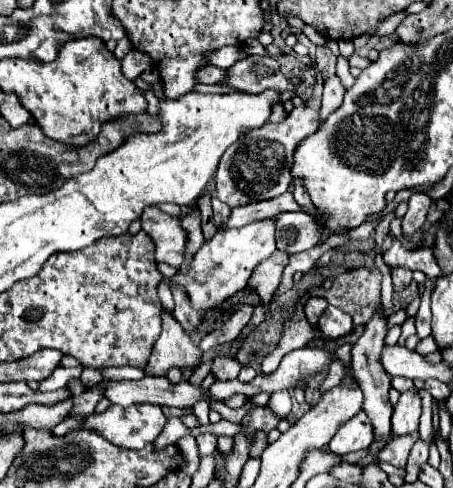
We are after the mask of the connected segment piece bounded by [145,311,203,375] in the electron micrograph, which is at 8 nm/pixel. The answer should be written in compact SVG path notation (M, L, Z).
M163 311L161 319L163 319L163 331L151 351L145 375L165 375L173 367L199 365L203 353L191 341L189 333L183 331L181 323L173 317L173 313Z

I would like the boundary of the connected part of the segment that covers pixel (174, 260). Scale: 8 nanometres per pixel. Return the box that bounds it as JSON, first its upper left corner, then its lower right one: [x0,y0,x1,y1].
[141,207,187,267]

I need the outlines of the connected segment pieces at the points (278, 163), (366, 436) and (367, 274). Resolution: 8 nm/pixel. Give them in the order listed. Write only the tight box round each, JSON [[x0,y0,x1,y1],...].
[[215,107,319,207],[329,411,373,455],[311,267,381,325]]

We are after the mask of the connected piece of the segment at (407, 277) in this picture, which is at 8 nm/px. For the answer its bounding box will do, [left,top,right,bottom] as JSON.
[391,267,413,293]

